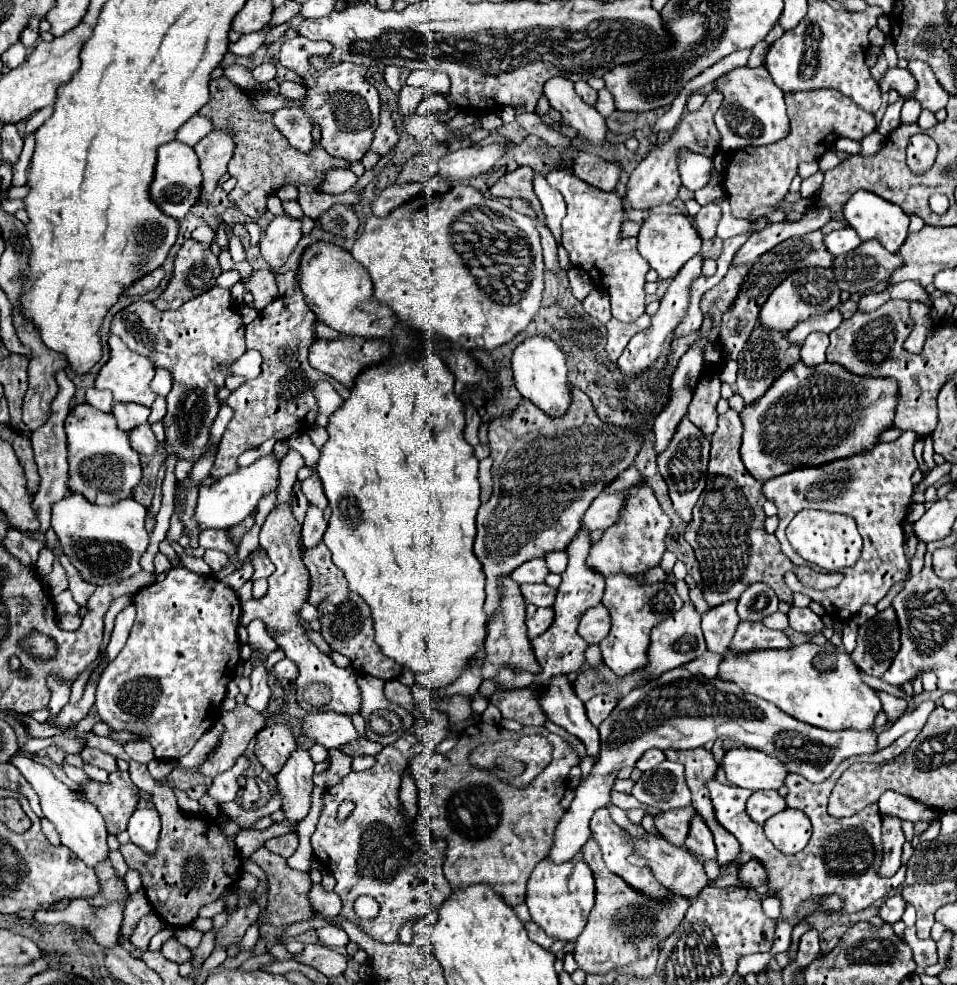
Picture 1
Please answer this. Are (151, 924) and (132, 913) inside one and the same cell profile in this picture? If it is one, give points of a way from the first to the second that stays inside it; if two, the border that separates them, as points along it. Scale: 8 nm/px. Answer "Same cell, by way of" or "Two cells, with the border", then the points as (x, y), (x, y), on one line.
Two cells, with the border (128, 940), (130, 938), (130, 933), (133, 931), (134, 925), (137, 924), (137, 922), (143, 916), (146, 916), (148, 913), (154, 912)

